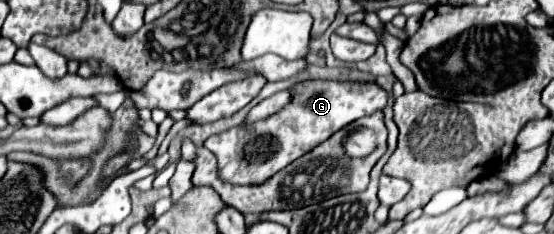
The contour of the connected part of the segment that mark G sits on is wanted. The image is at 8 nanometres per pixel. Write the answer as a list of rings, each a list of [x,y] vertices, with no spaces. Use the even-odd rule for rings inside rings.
[[[306,81],[296,85],[294,101],[262,123],[252,127],[240,125],[204,141],[204,147],[218,159],[218,177],[234,185],[260,185],[270,175],[290,165],[294,159],[324,143],[332,133],[348,123],[382,111],[388,93],[376,83],[338,83],[338,81]]]

